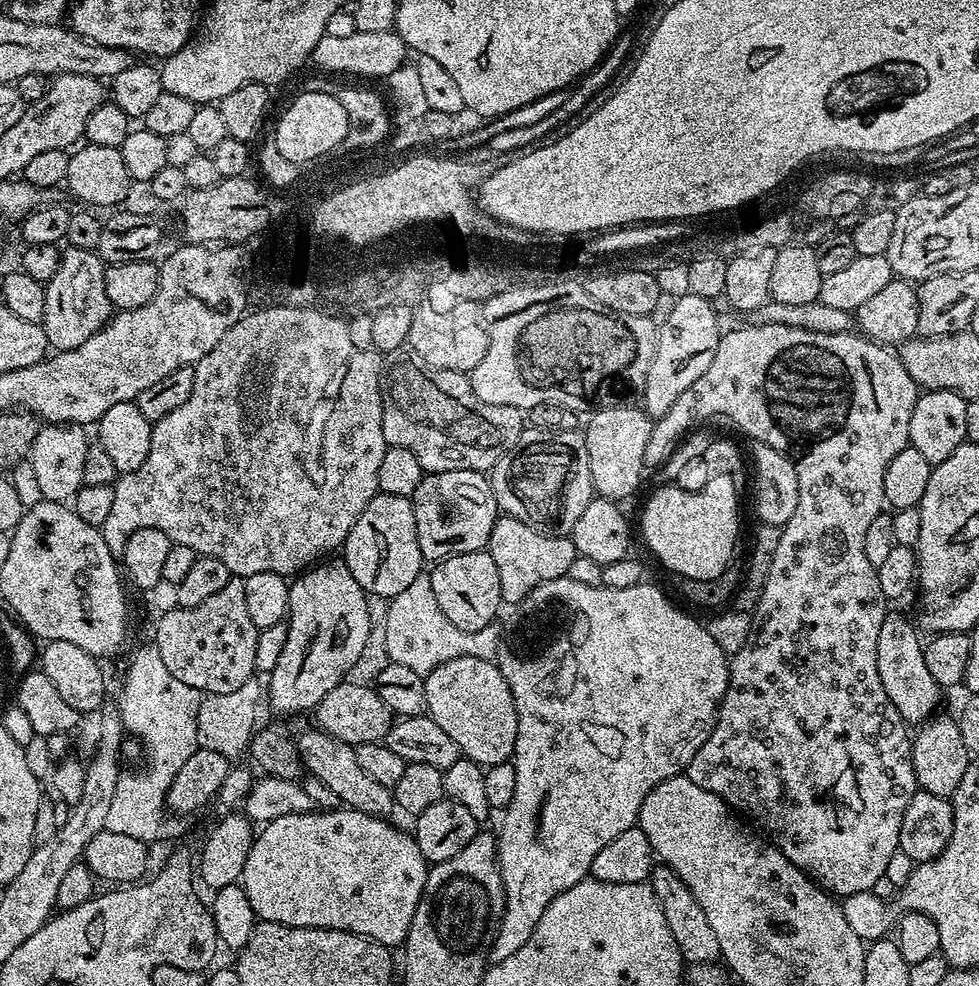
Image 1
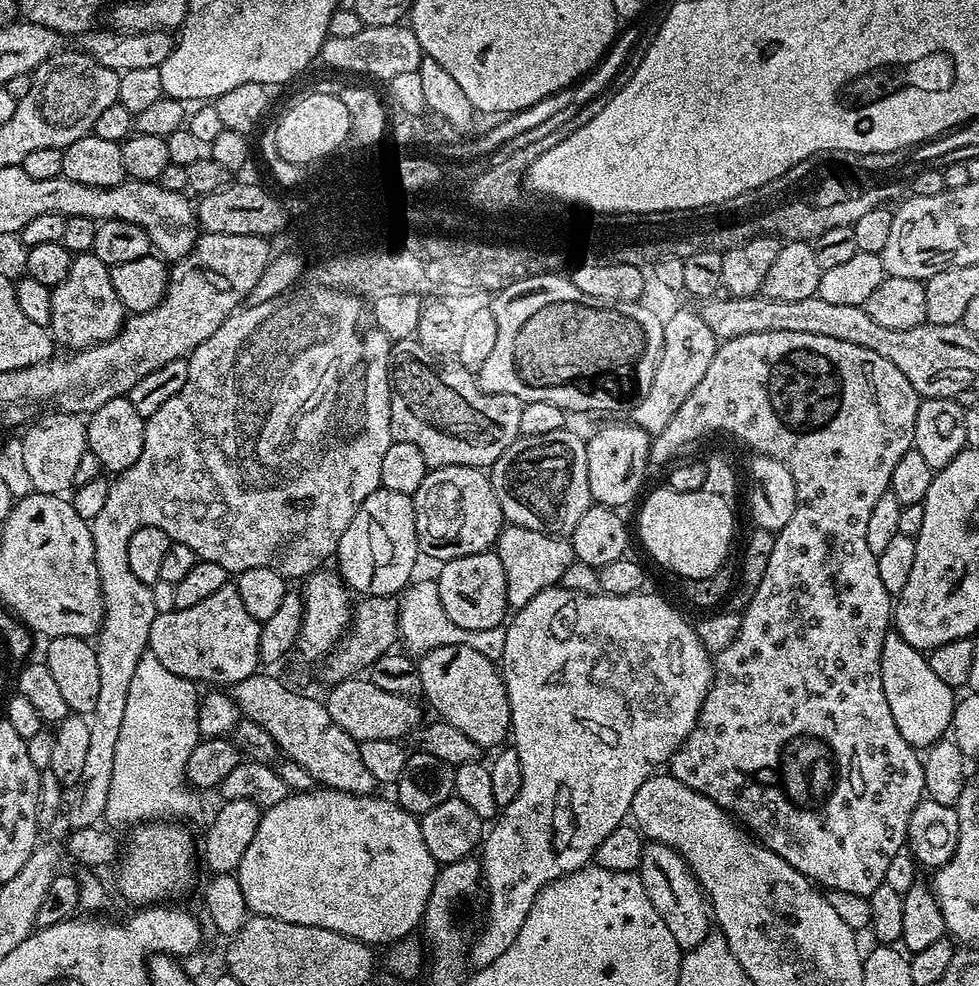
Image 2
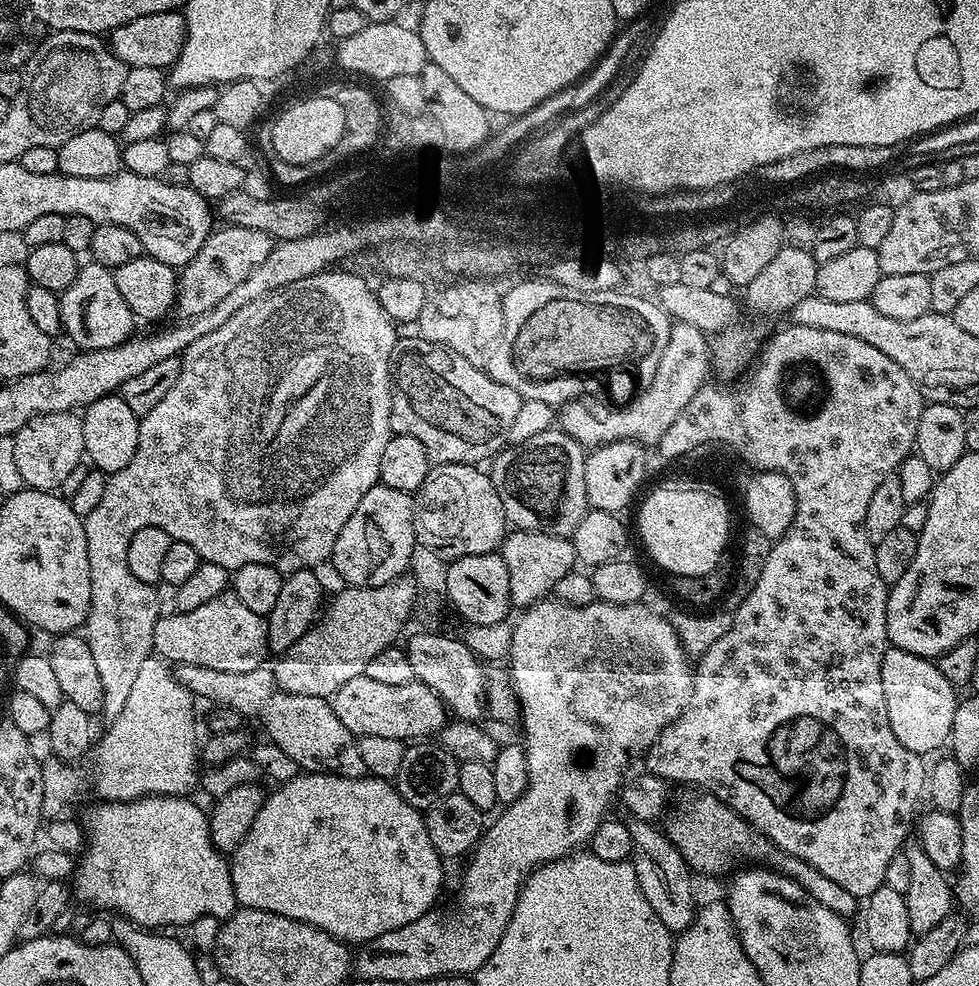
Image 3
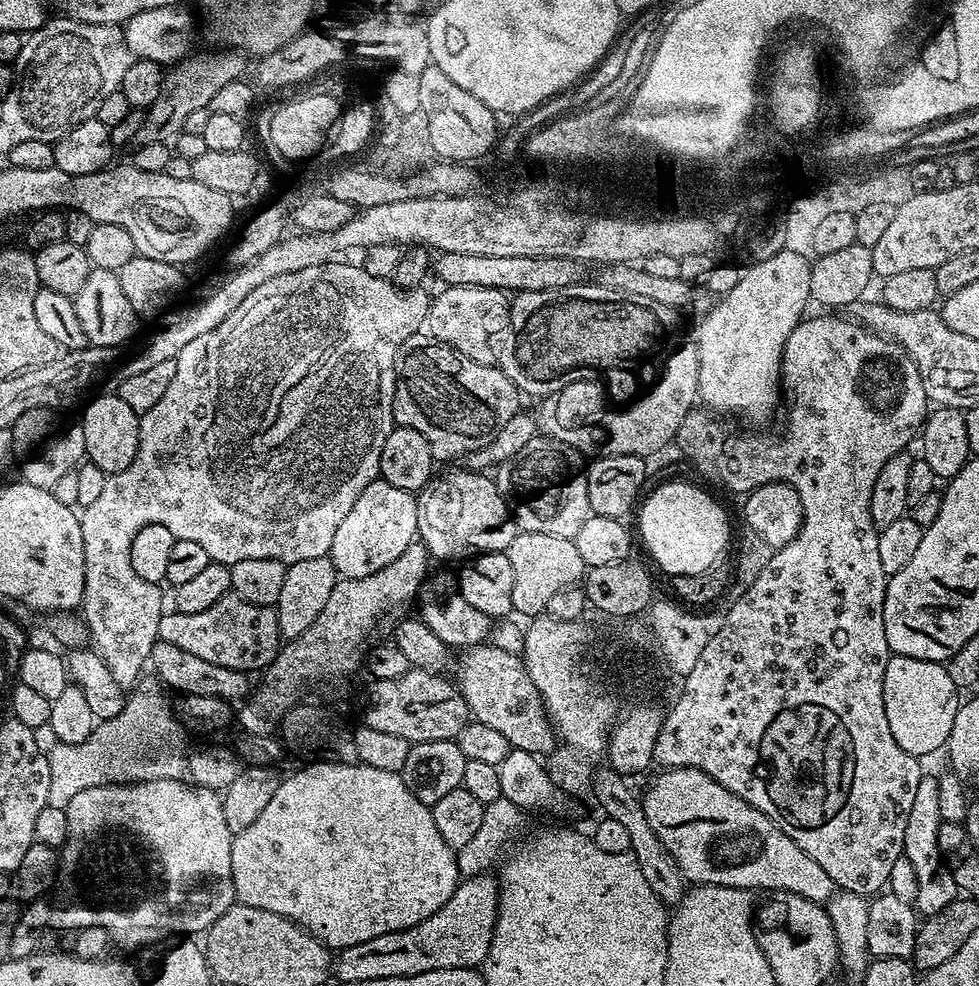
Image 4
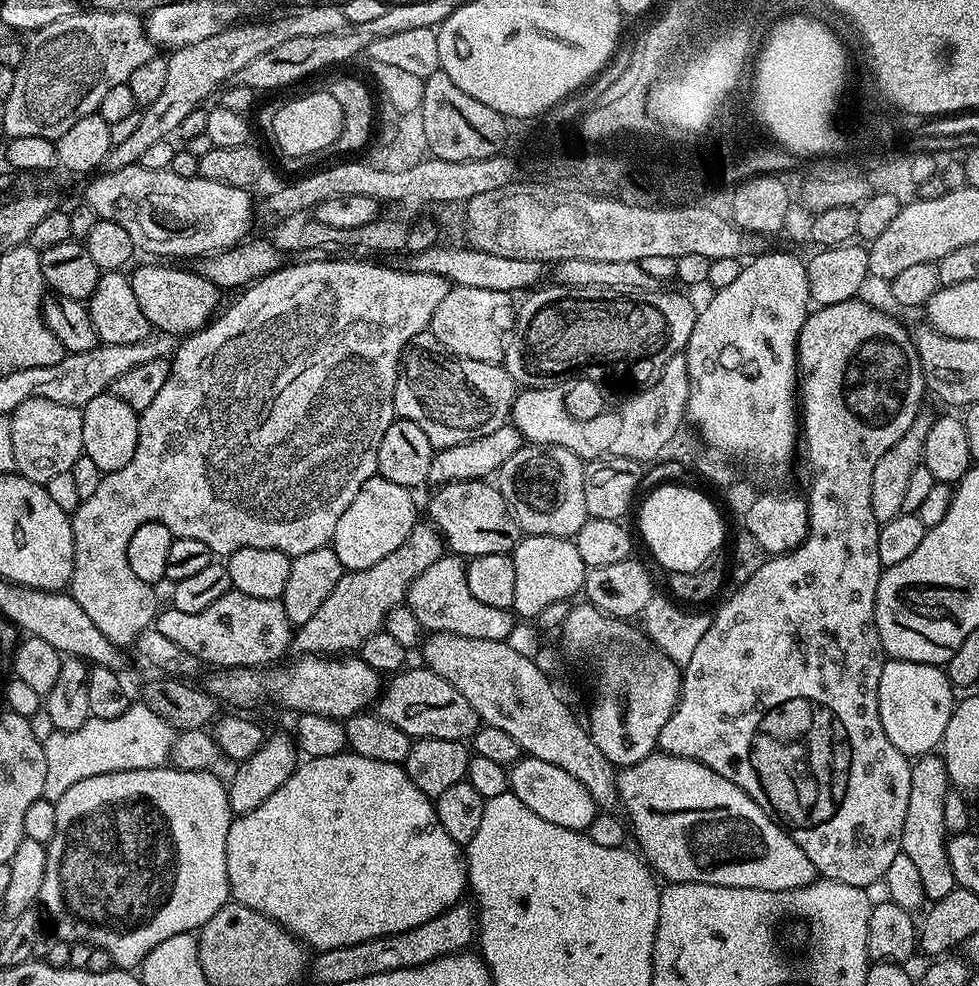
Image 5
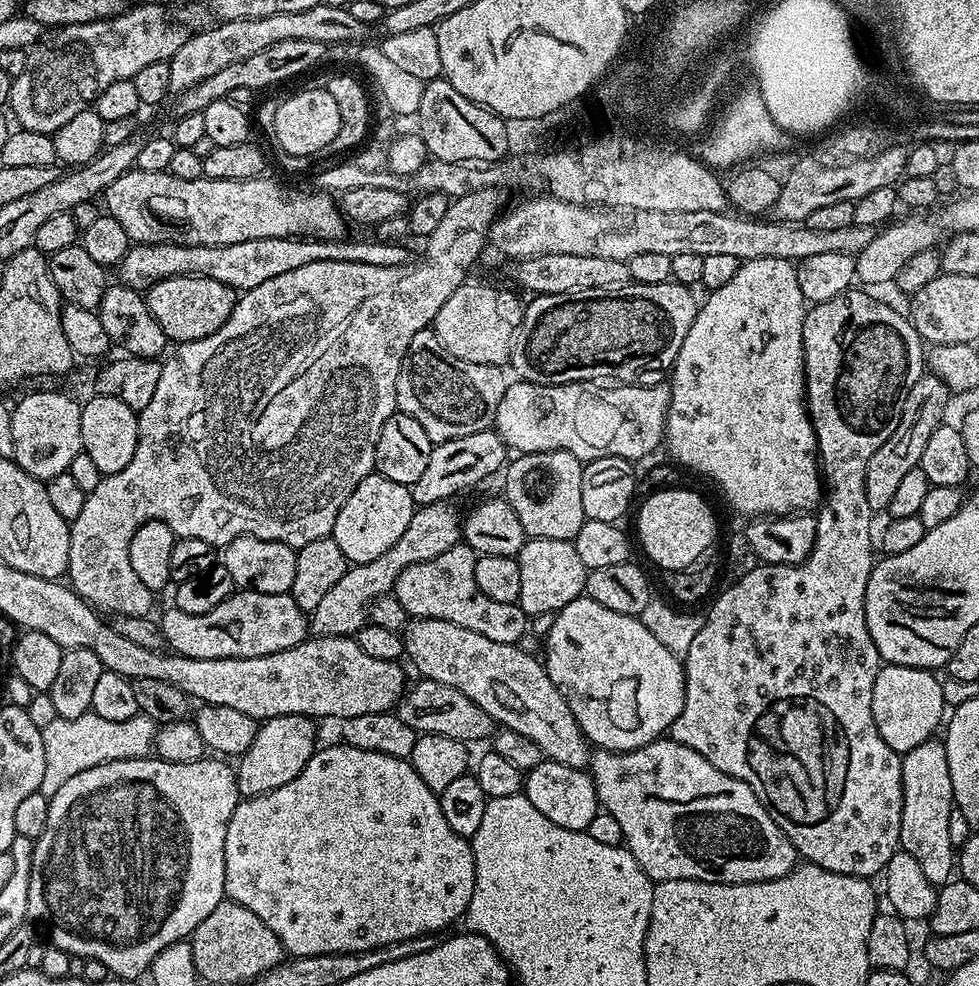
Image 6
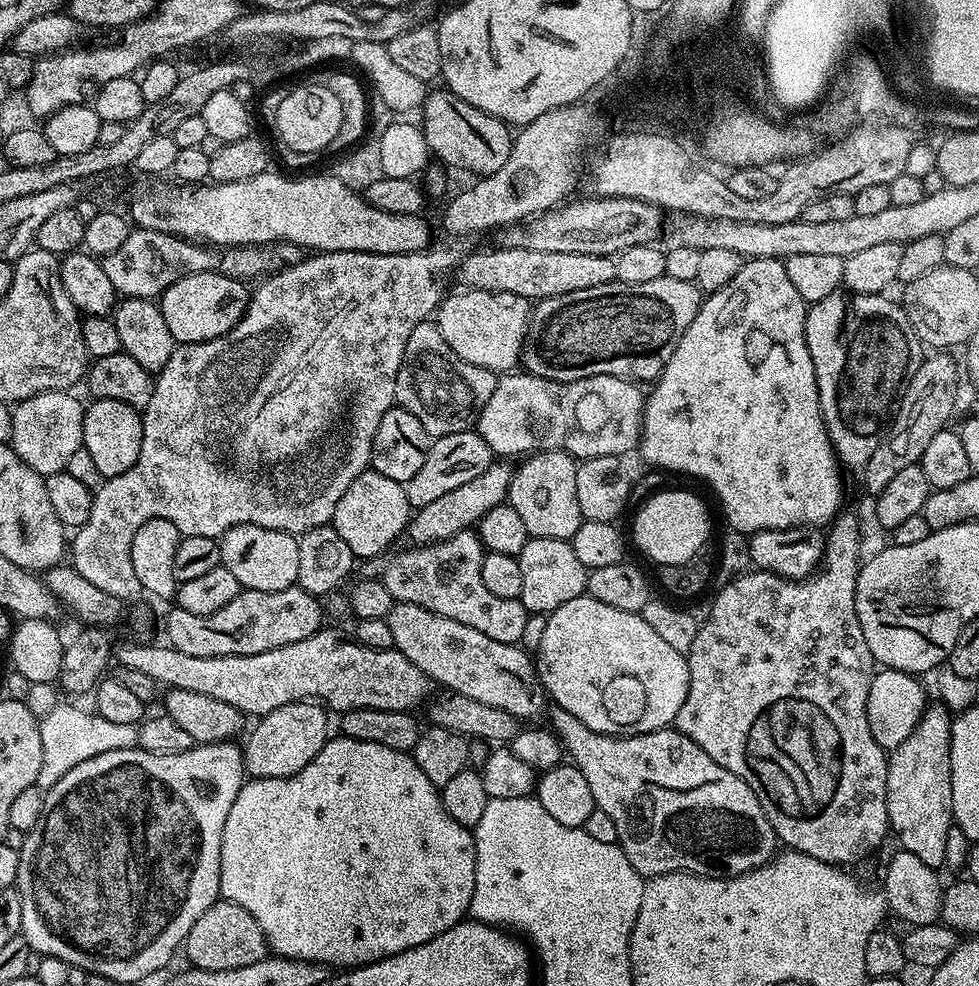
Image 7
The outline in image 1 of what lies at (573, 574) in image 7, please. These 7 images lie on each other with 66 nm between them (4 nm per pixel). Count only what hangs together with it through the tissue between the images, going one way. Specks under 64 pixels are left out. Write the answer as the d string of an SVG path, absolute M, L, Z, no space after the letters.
M501 515L496 521L486 551L494 558L498 569L498 582L502 585L502 601L505 605L517 606L542 582L550 582L559 576L567 576L570 564L578 555L574 542L568 536L547 536L518 518Z

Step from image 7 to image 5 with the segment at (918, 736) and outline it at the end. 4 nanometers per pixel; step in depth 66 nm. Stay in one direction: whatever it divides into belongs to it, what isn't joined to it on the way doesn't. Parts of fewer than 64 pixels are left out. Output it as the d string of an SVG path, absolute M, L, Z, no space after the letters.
M939 755L921 756L912 764L910 806L906 806L906 826L902 826L902 852L909 855L917 867L928 902L946 898L946 894L958 887L948 857L950 833L944 821L949 791L948 771Z

